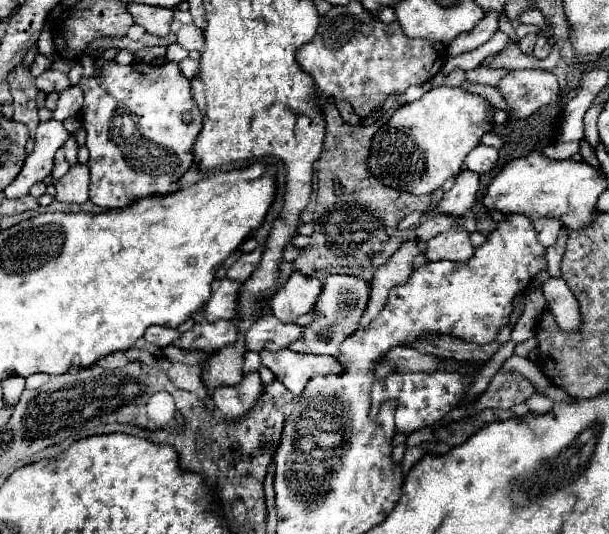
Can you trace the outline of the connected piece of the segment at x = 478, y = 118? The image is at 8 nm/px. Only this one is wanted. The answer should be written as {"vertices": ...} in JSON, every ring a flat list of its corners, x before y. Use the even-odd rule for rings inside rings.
{"vertices":[[434,87,418,101,402,105,390,121,378,129,368,165,384,185,416,195,434,193,446,179,462,171,466,155,480,145,482,135,490,133,492,127,490,101,462,87]]}

